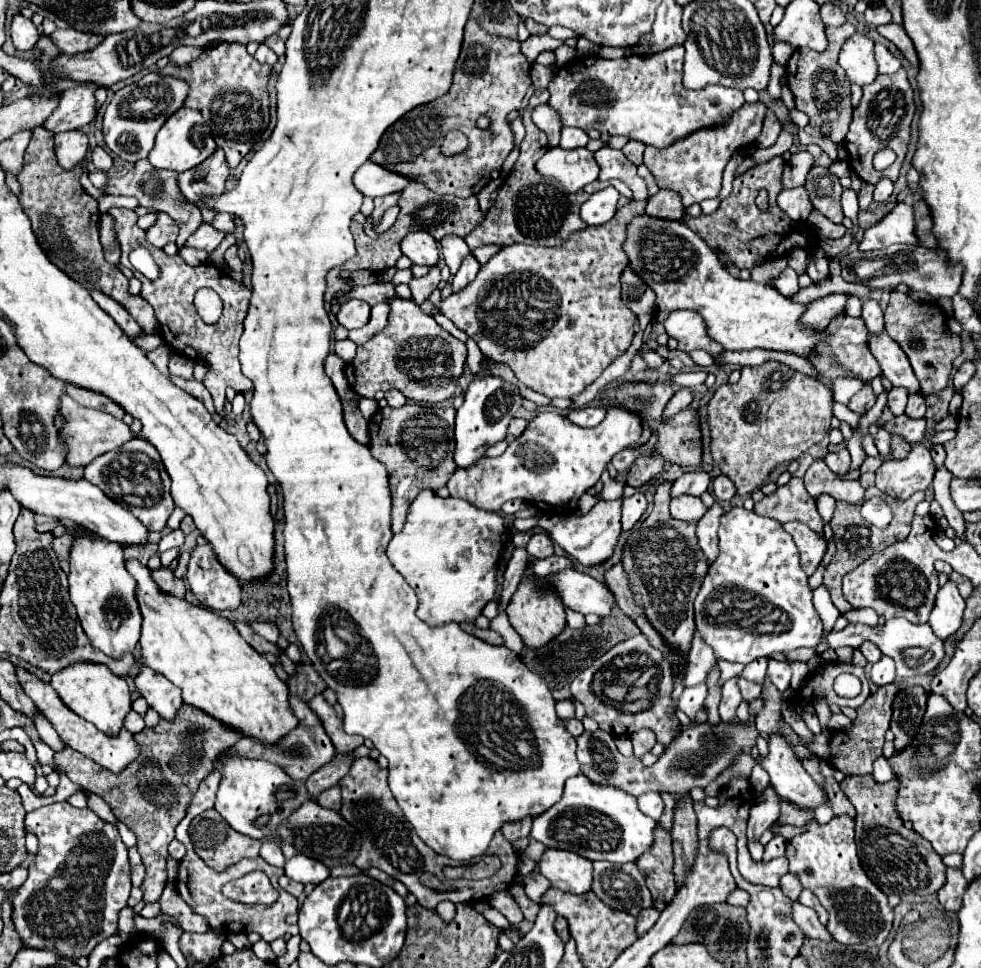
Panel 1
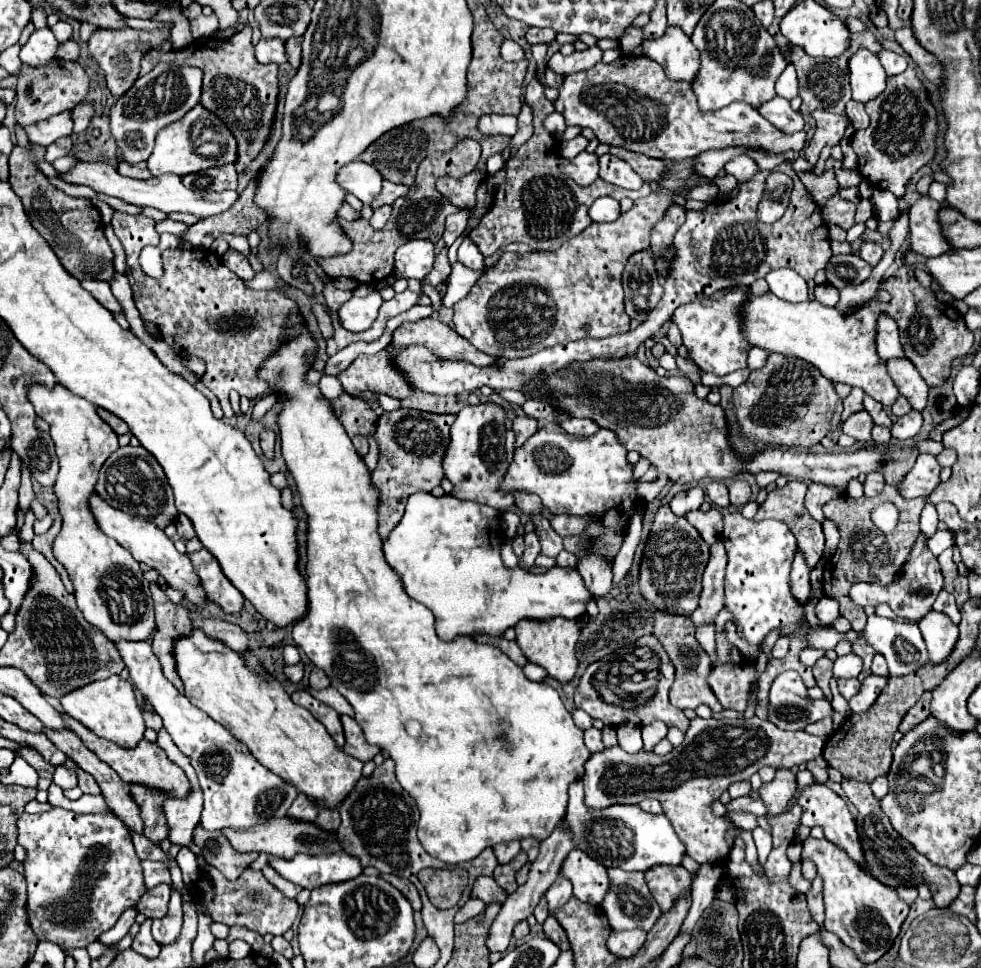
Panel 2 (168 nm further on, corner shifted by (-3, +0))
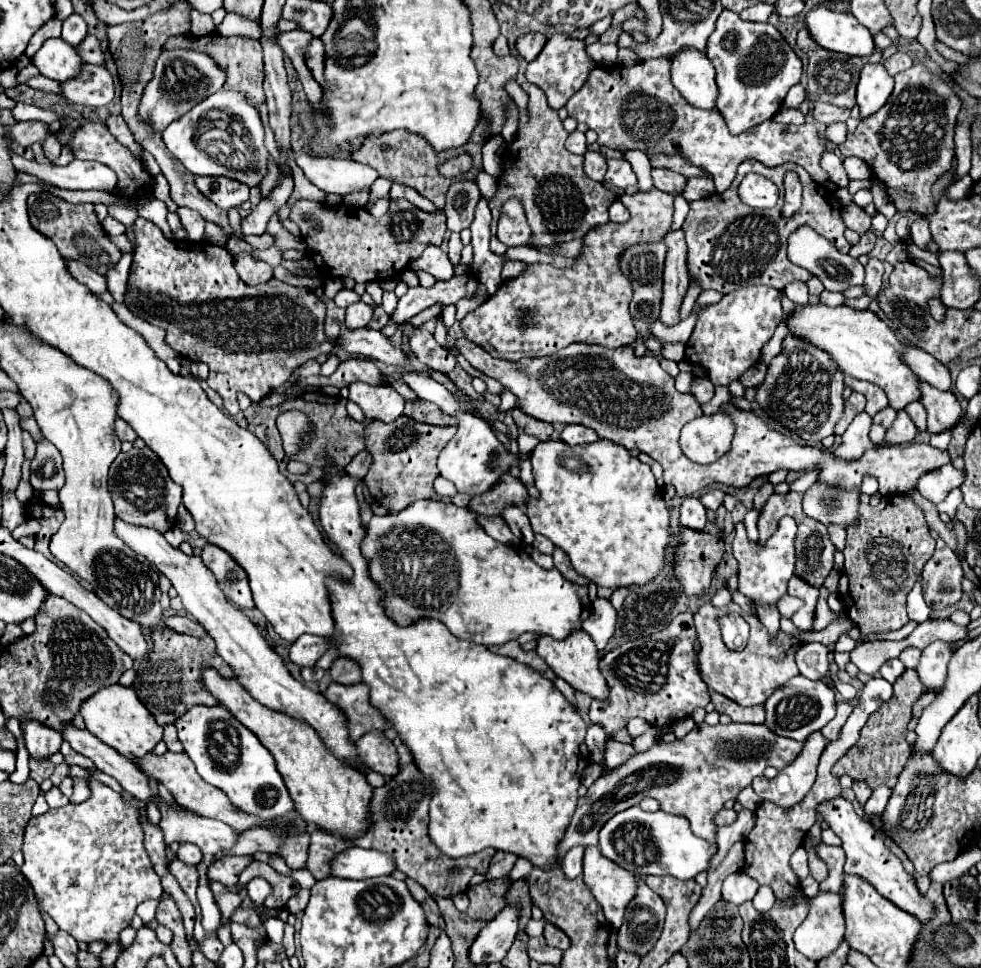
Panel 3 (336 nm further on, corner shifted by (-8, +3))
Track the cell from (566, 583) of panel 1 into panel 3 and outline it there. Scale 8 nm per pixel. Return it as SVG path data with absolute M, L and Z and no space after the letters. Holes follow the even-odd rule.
M419 499L397 515L375 515L367 525L361 551L369 559L371 577L385 591L385 609L389 617L399 625L411 623L417 617L435 617L443 621L457 639L489 647L517 639L525 631L565 639L569 631L581 627L591 611L585 587L565 581L557 569L539 567L523 549L513 549L489 537L477 523L477 513L469 507Z

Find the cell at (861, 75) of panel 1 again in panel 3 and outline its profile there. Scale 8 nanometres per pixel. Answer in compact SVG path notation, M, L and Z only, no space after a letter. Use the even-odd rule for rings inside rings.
M867 63L857 85L857 105L863 117L879 111L893 91L893 77L881 63Z

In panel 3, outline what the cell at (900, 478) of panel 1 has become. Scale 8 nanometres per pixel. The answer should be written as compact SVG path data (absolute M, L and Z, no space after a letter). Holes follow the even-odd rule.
M947 463L945 467L939 467L937 471L929 471L925 475L921 475L921 479L917 481L917 491L933 501L939 503L947 497L947 493L955 487L959 487L965 479L965 473L955 469L951 463Z

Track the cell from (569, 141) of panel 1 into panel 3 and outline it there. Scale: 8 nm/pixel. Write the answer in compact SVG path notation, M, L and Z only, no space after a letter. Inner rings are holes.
M573 131L569 137L567 137L567 143L565 147L575 153L575 155L585 155L587 151L587 145L585 145L585 135L581 131Z

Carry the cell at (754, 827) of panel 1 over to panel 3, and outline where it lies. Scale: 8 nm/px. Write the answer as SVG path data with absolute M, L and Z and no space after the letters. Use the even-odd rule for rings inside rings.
M819 731L813 733L805 741L805 747L799 753L799 757L789 767L781 769L775 779L767 779L767 777L753 779L751 787L765 801L771 801L779 807L793 807L811 789L817 775L819 755L827 743L829 741Z

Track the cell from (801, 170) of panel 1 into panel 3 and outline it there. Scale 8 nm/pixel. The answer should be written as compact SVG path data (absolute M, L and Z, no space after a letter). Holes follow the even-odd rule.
M815 103L815 107L813 107L813 117L823 125L845 123L849 119L849 113L851 113L849 109L837 107L837 105L831 105L831 103Z

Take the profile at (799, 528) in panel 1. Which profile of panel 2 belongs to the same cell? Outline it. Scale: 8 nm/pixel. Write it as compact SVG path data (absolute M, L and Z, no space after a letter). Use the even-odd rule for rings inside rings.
M796 552L796 558L794 558L794 564L792 564L792 572L790 572L790 592L792 596L796 598L796 602L800 606L804 606L808 602L808 596L810 596L810 570L802 558L802 554Z

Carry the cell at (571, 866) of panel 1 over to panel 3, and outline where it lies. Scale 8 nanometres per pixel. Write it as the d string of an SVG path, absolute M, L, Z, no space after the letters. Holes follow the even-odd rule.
M587 847L583 855L583 881L593 891L607 921L619 927L627 903L635 897L635 875L605 859L597 847Z

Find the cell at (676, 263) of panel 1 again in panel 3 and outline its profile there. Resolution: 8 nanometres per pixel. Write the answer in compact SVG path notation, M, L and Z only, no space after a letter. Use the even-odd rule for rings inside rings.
M807 303L789 315L785 319L785 325L791 335L797 335L797 339L809 339L813 347L827 351L827 355L837 363L839 371L843 371L845 375L879 385L887 393L889 407L893 407L895 411L919 399L917 375L899 359L899 351L903 347L901 341L895 337L893 329L885 321L881 321L873 311L857 311L849 305L829 307L823 303Z

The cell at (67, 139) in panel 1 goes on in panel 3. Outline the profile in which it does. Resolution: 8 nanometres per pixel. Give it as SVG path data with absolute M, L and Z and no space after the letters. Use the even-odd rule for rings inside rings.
M49 137L49 139L43 143L43 151L45 151L47 159L51 159L51 161L55 161L55 159L59 157L61 147L63 147L63 145L59 143L59 139L57 139L57 137Z

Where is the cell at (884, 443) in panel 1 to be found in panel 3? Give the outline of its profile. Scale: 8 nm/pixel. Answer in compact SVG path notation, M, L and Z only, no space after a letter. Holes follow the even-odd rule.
M887 407L887 409L879 411L879 413L873 417L873 423L875 423L875 425L883 425L885 429L889 429L889 427L893 425L893 419L895 419L895 417L897 417L897 411L891 409L891 407Z

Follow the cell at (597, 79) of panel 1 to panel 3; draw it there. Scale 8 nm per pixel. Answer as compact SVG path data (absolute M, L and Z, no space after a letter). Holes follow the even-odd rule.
M665 57L639 61L633 67L595 67L581 91L569 99L567 113L577 123L585 123L593 129L599 135L597 143L601 147L621 151L637 149L645 155L685 155L689 163L713 175L716 193L723 193L731 185L743 159L757 159L767 167L793 161L805 167L817 183L827 181L827 175L819 167L819 157L825 151L825 145L813 123L781 125L769 119L759 127L751 127L751 131L733 135L719 111L697 109L681 99L679 91L671 83L669 67L671 63Z

